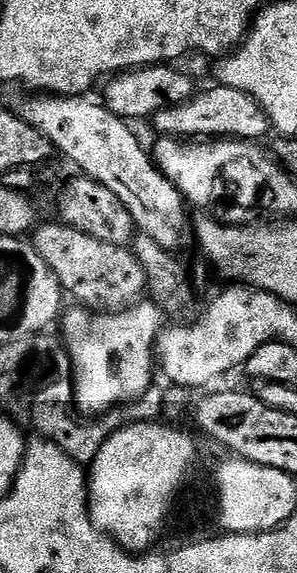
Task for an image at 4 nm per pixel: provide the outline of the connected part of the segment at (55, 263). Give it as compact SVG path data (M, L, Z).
M58 220L38 226L34 227L29 241L37 256L41 256L41 260L51 269L60 287L79 301L76 303L92 312L114 312L144 297L148 289L147 273L127 246L105 244L105 240L85 236L85 232L77 232L77 228L64 226Z

